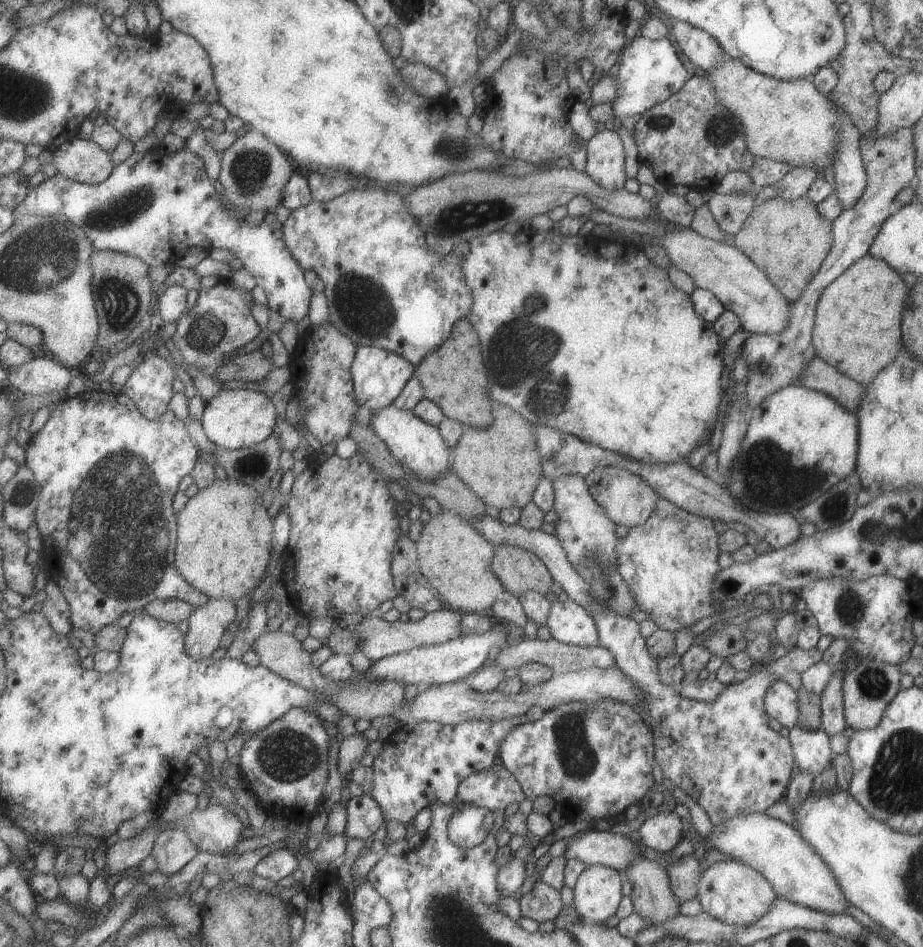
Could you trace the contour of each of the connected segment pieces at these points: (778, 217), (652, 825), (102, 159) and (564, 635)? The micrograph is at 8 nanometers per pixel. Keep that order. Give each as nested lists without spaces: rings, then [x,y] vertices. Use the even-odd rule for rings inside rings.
[[[806,194],[789,201],[771,198],[755,206],[735,240],[733,246],[753,262],[781,297],[795,303],[829,253],[832,222],[817,213]]]
[[[673,811],[645,818],[637,832],[641,844],[657,853],[673,848],[683,839],[681,820]]]
[[[76,137],[52,152],[57,170],[79,183],[102,184],[116,170],[112,152],[90,139]]]
[[[571,598],[565,600],[555,599],[552,603],[552,610],[545,624],[549,628],[552,638],[561,643],[580,645],[581,647],[600,646],[599,634],[596,632],[595,622],[592,616],[586,611],[583,605],[578,604]]]

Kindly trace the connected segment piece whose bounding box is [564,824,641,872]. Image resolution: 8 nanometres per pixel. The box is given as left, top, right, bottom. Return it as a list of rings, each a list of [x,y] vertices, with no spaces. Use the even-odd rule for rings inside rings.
[[[593,824],[568,842],[564,854],[567,860],[578,859],[586,866],[599,864],[624,872],[641,852],[629,838]]]

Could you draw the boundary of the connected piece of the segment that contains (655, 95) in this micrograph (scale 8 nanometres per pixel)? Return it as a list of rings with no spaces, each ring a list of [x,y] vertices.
[[[637,34],[621,52],[621,61],[615,70],[616,98],[610,108],[615,123],[634,115],[643,115],[649,108],[664,102],[671,94],[678,92],[687,81],[687,72],[679,61],[675,46],[661,38],[650,40]]]

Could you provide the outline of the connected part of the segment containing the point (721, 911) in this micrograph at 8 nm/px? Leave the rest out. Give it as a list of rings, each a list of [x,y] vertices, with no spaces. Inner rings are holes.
[[[721,860],[704,870],[696,894],[702,911],[729,925],[751,925],[765,914],[776,898],[769,882],[761,874],[734,860]]]

